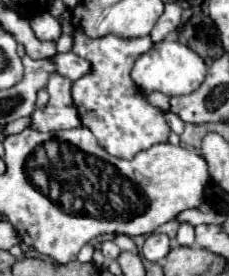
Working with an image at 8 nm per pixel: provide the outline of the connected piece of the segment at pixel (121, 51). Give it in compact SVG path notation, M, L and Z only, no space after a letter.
M81 29L73 35L73 53L89 61L91 69L81 79L73 81L71 93L79 111L83 127L91 129L97 143L113 157L133 159L139 151L149 149L155 143L167 143L171 133L163 111L153 107L145 93L131 79L133 61L151 49L149 37L125 39L117 35L105 35L99 39L87 37Z

